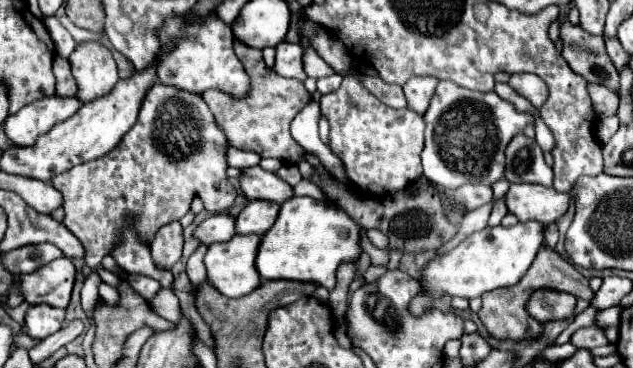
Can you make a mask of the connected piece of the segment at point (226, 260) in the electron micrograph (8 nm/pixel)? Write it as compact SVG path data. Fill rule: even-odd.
M236 234L228 242L212 244L204 258L204 264L208 270L208 282L228 298L242 298L254 292L262 284L262 278L256 270L256 254L258 254L260 240L262 240L260 234L246 234L246 236Z

